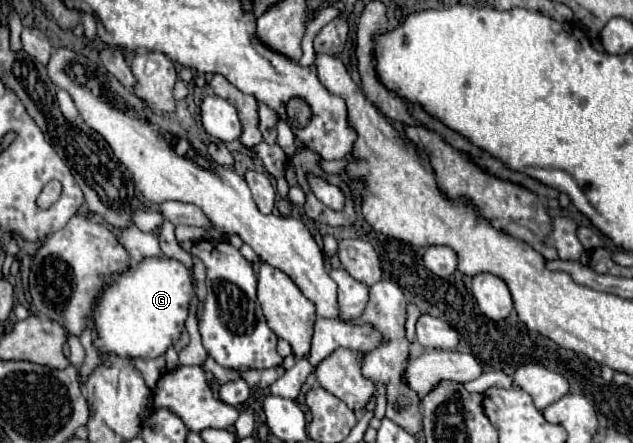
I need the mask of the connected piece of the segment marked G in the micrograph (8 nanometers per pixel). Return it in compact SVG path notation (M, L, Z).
M147 258L125 270L97 300L93 312L97 350L103 354L115 352L123 358L155 358L165 354L185 326L191 296L191 276L187 268L173 258Z

